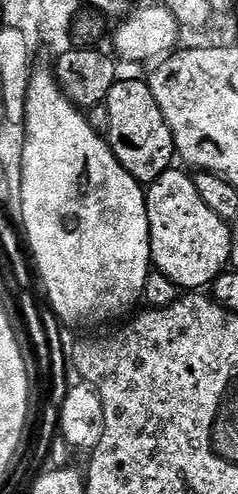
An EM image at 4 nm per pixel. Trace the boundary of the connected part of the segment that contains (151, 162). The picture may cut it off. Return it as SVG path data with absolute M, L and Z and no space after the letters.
M118 79L111 86L109 97L103 105L109 111L109 132L107 143L112 148L117 161L130 172L142 185L148 186L170 171L172 160L175 160L173 135L159 110L159 102L151 94L148 83L141 80Z

